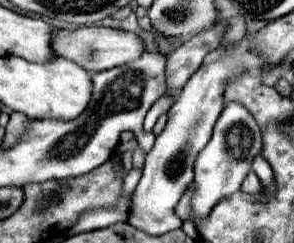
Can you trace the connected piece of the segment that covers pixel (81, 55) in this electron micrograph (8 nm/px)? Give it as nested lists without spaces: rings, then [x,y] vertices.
[[[81,26],[75,30],[65,28],[65,30],[61,30],[61,34],[57,34],[57,54],[65,56],[67,60],[77,62],[87,72],[101,72],[101,70],[109,70],[113,66],[129,64],[135,58],[139,58],[143,50],[145,48],[143,48],[143,42],[139,36],[135,36],[133,32],[115,30],[115,28]]]

